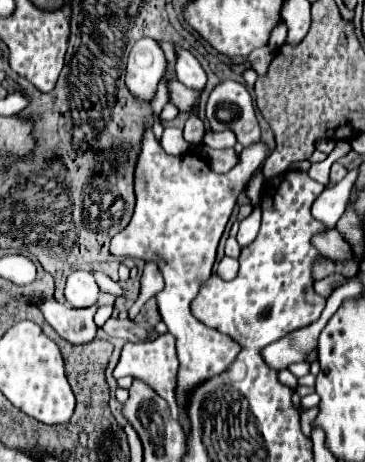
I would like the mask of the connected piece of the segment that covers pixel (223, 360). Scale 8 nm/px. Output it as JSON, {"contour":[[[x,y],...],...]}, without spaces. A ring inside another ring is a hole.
{"contour":[[[147,129],[143,137],[141,155],[135,169],[135,195],[137,205],[131,223],[111,239],[111,253],[123,257],[139,257],[143,261],[155,261],[165,277],[165,289],[155,297],[161,317],[169,327],[169,333],[177,339],[179,355],[179,373],[177,373],[177,405],[179,421],[189,437],[189,417],[187,407],[191,393],[229,369],[235,357],[241,351],[241,345],[231,337],[201,325],[191,315],[191,301],[199,291],[201,281],[211,275],[219,239],[225,231],[229,215],[235,207],[237,195],[241,193],[245,181],[253,171],[267,159],[269,145],[257,141],[243,149],[241,161],[237,167],[225,175],[213,173],[205,161],[193,155],[167,155],[161,145],[155,141],[153,131]]]}

